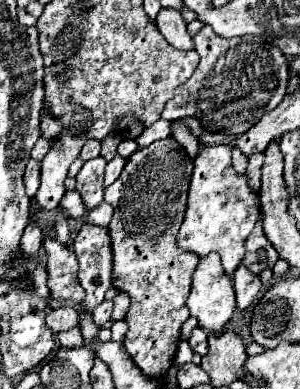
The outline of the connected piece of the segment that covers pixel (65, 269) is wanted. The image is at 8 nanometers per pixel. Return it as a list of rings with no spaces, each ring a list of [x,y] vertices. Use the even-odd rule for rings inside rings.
[[[49,234],[43,240],[47,252],[47,272],[49,272],[49,290],[55,300],[71,300],[79,302],[85,296],[79,280],[77,280],[77,258],[67,246],[57,244]]]

